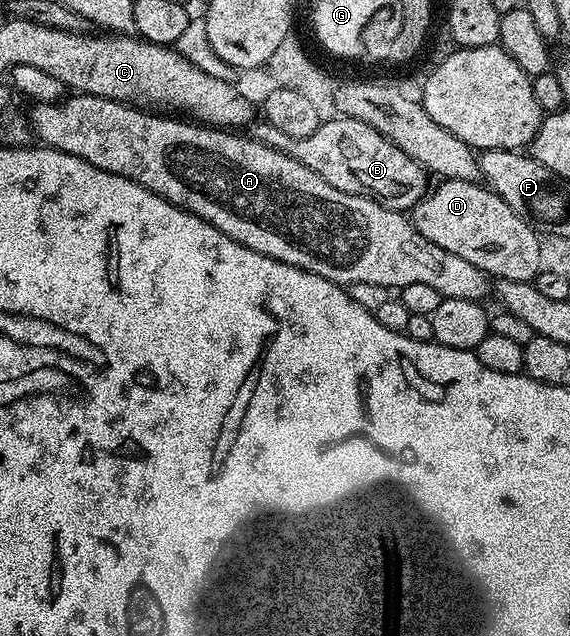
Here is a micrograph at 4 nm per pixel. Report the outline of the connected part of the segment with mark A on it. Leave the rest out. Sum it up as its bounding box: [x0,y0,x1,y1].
[28,92,490,302]

